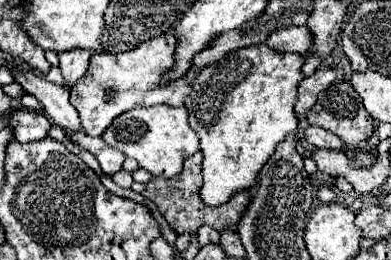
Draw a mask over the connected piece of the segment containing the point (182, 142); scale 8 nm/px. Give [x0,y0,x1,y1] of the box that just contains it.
[103,104,199,178]

